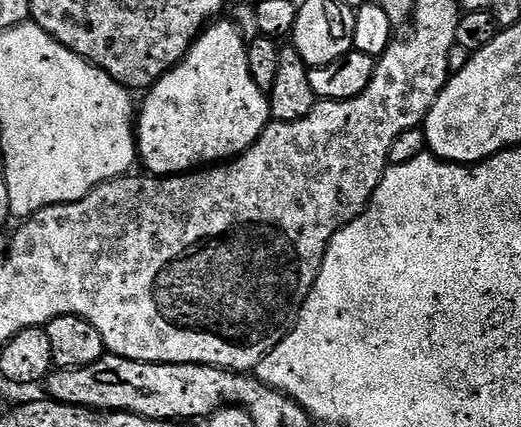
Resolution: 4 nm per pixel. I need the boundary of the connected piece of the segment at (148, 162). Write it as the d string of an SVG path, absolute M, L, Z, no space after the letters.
M222 20L207 25L194 41L194 46L186 52L183 61L151 85L143 96L147 97L140 101L136 113L137 160L146 168L143 170L147 174L177 177L179 173L193 173L203 167L225 163L248 151L272 120L270 98L256 87L252 71L248 71L248 43L233 20Z

